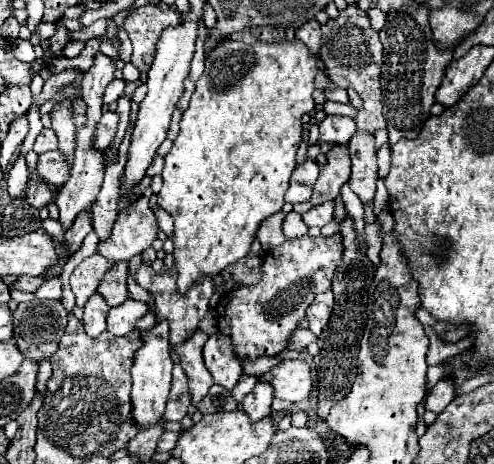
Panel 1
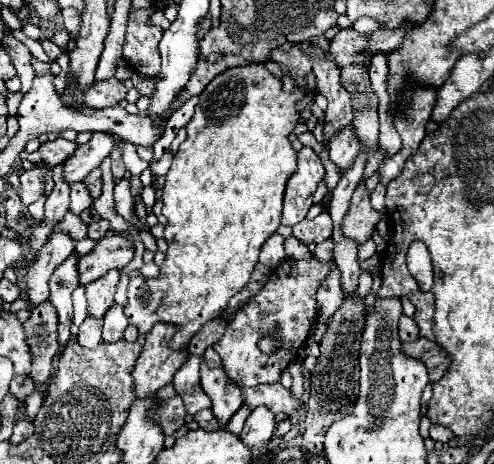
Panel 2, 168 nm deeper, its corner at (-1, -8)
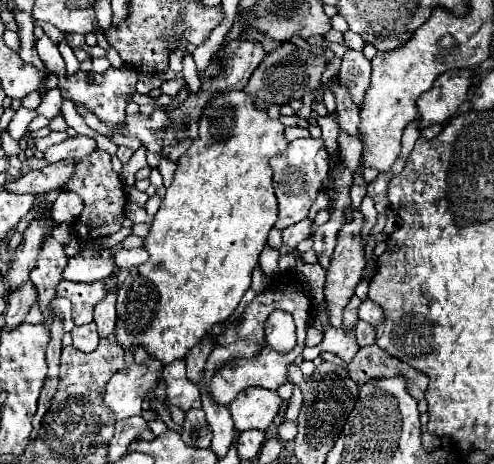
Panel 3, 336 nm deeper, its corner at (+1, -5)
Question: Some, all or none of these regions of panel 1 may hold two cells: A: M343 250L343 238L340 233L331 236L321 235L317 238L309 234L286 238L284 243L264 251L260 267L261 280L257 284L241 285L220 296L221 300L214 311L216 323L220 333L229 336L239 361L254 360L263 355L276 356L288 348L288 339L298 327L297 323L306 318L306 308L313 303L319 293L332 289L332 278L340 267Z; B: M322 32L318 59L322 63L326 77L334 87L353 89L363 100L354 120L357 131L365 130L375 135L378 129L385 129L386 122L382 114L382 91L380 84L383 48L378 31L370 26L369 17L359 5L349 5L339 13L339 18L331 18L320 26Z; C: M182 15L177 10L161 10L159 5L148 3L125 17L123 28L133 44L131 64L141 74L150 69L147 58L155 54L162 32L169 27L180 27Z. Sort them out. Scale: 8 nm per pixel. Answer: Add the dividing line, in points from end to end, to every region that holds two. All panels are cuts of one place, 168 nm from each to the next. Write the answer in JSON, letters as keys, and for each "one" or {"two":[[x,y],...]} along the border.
{"A":"one","B":"one","C":"one"}

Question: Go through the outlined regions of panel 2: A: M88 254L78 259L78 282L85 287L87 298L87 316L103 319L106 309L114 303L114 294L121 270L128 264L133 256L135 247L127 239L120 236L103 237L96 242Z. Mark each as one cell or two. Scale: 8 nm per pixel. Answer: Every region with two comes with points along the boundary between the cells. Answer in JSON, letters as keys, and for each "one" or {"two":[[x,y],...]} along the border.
{"A":{"two":[[119,271],[114,268],[110,269],[84,286]]}}

